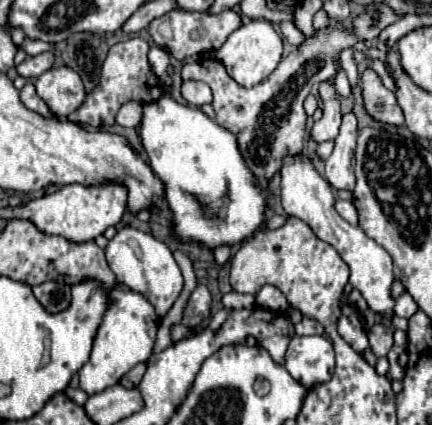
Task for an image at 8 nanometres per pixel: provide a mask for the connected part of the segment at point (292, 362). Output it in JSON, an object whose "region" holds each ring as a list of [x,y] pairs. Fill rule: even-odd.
{"region":[[[295,336],[285,356],[285,368],[307,388],[327,382],[335,370],[333,344],[325,336]]]}

